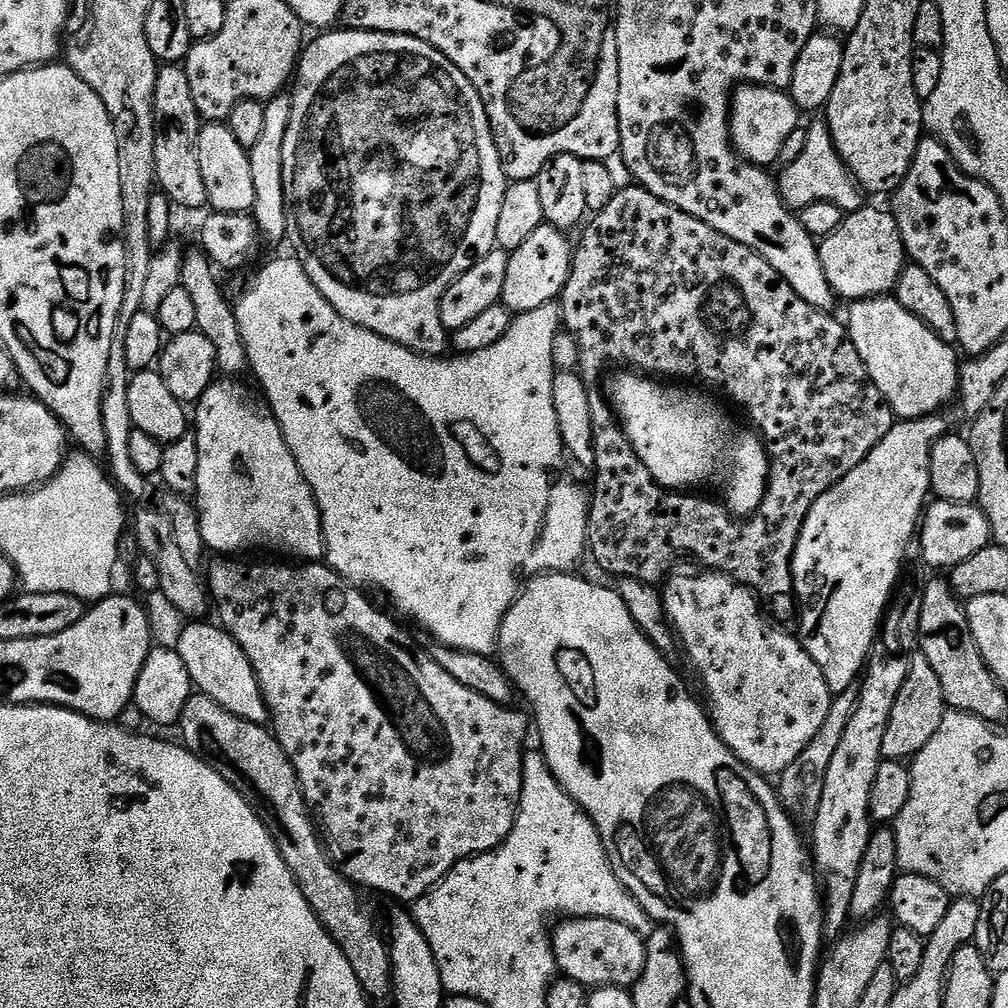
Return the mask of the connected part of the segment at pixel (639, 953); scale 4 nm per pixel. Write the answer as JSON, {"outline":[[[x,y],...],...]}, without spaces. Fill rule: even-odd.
{"outline":[[[593,916],[567,919],[561,919],[551,933],[552,953],[556,955],[556,967],[567,979],[577,980],[589,990],[631,989],[632,985],[638,982],[646,966],[646,946],[645,937],[637,929],[622,926],[622,922]]]}

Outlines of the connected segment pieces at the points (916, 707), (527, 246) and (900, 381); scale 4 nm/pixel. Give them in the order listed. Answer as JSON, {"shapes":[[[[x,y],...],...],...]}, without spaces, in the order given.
{"shapes":[[[[913,655],[909,662],[906,682],[902,682],[902,690],[898,690],[898,699],[894,702],[894,710],[890,710],[890,722],[886,726],[886,738],[882,738],[882,754],[885,760],[911,761],[934,738],[938,726],[942,726],[942,718],[946,705],[942,698],[942,685],[938,682],[938,674],[934,674],[930,662],[922,655]]],[[[545,223],[518,250],[514,250],[508,257],[506,266],[506,283],[502,285],[501,301],[513,314],[538,310],[538,306],[553,303],[563,292],[569,274],[572,273],[573,245],[568,245],[568,240],[563,231],[553,228]]],[[[891,295],[873,296],[871,300],[857,300],[851,305],[846,319],[848,336],[854,342],[854,350],[858,350],[858,358],[866,366],[874,386],[882,390],[882,398],[890,406],[893,417],[902,420],[917,420],[923,416],[937,415],[948,403],[957,399],[960,390],[960,365],[956,360],[957,349],[951,344],[942,342],[906,306],[902,306]]]]}

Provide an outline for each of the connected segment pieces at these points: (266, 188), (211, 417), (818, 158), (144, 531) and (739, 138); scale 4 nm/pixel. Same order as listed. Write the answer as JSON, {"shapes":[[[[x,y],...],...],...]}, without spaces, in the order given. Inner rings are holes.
{"shapes":[[[[281,94],[272,97],[264,104],[264,124],[262,134],[258,142],[250,149],[250,171],[254,177],[254,206],[250,213],[256,222],[257,233],[265,236],[270,243],[276,244],[283,241],[288,235],[288,223],[286,222],[286,194],[282,182],[282,146],[286,142],[286,130],[290,126],[290,114],[292,113],[292,97]]],[[[217,379],[194,405],[194,435],[198,442],[198,482],[194,505],[200,516],[205,549],[213,548],[216,554],[240,554],[236,552],[265,548],[268,552],[281,552],[284,558],[297,556],[296,560],[300,562],[325,559],[318,502],[306,478],[302,478],[302,470],[298,470],[290,446],[286,446],[286,438],[273,409],[263,399],[255,400],[235,379]]],[[[827,123],[807,125],[802,154],[798,154],[794,162],[783,165],[779,170],[781,171],[780,176],[778,175],[780,196],[793,210],[805,208],[814,202],[834,202],[845,214],[857,212],[858,209],[865,207],[865,193],[838,154]]],[[[140,508],[136,517],[131,517],[130,528],[135,532],[143,559],[152,561],[156,566],[160,587],[159,592],[166,594],[185,618],[204,618],[210,612],[210,594],[205,583],[196,574],[197,569],[186,562],[185,555],[175,536],[175,528],[170,518],[152,508]],[[157,512],[157,513],[156,513]]],[[[746,84],[736,89],[730,109],[730,139],[732,147],[752,164],[769,166],[780,158],[786,138],[801,127],[802,113],[787,91],[764,88],[760,84]]]]}

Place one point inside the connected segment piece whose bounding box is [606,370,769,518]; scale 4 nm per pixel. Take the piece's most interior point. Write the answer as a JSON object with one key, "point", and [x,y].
{"point":[685,438]}

